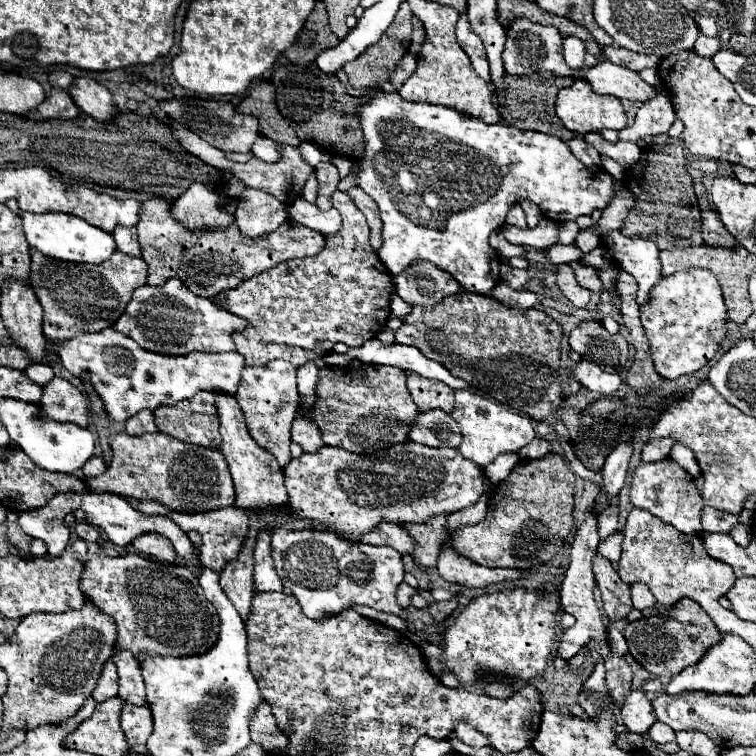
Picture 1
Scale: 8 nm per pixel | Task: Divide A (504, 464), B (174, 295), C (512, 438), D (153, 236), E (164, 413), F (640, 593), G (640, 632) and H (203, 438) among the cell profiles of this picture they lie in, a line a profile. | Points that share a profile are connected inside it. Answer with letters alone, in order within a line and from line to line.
A
B
C
D
E H
F
G

